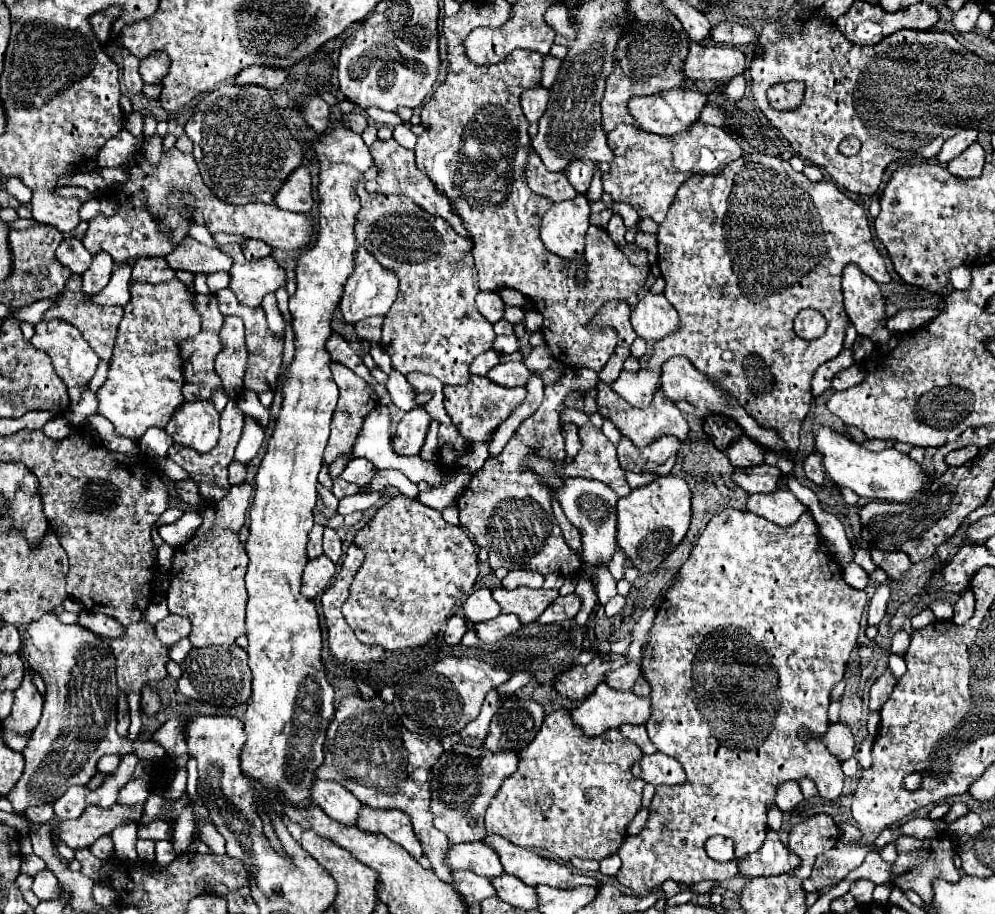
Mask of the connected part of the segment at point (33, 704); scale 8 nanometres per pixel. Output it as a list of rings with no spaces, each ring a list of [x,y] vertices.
[[[29,669],[25,673],[25,679],[23,679],[21,687],[15,691],[13,711],[11,711],[9,719],[5,719],[1,723],[3,729],[17,731],[17,733],[27,733],[33,727],[37,727],[39,717],[41,717],[41,709],[43,709],[43,697],[39,695],[39,691],[33,685],[33,675],[35,675],[33,669]]]

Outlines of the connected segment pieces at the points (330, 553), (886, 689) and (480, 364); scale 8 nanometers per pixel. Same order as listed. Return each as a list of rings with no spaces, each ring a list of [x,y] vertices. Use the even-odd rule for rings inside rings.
[[[325,527],[323,553],[325,553],[333,563],[337,563],[339,557],[341,557],[341,539],[339,539],[339,535],[335,533],[335,529],[331,529],[331,527]]]
[[[887,667],[885,673],[875,679],[875,683],[871,685],[871,691],[869,691],[869,709],[871,711],[879,711],[881,705],[885,703],[885,699],[891,695],[895,687],[895,677],[893,677],[893,671]]]
[[[489,349],[481,355],[477,355],[477,359],[473,359],[471,363],[471,373],[473,375],[487,375],[487,371],[491,367],[495,367],[499,363],[499,353],[495,349]]]

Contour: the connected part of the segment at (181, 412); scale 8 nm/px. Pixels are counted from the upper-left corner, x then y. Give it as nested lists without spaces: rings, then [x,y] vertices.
[[[185,401],[171,415],[165,431],[175,443],[207,453],[219,439],[219,411],[213,401]]]

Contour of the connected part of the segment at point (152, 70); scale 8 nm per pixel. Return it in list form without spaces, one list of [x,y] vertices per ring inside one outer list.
[[[163,51],[153,53],[149,59],[143,59],[139,65],[143,83],[151,83],[151,85],[161,85],[165,71],[169,71],[169,57],[165,57]]]

